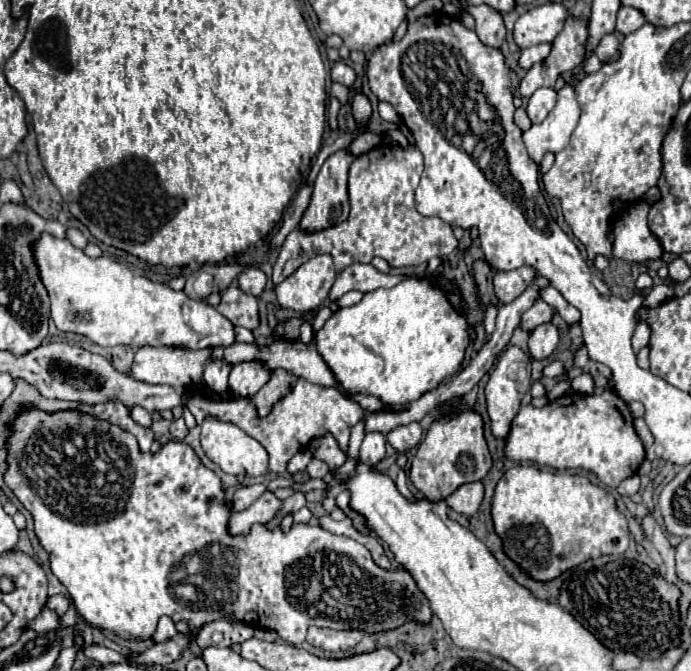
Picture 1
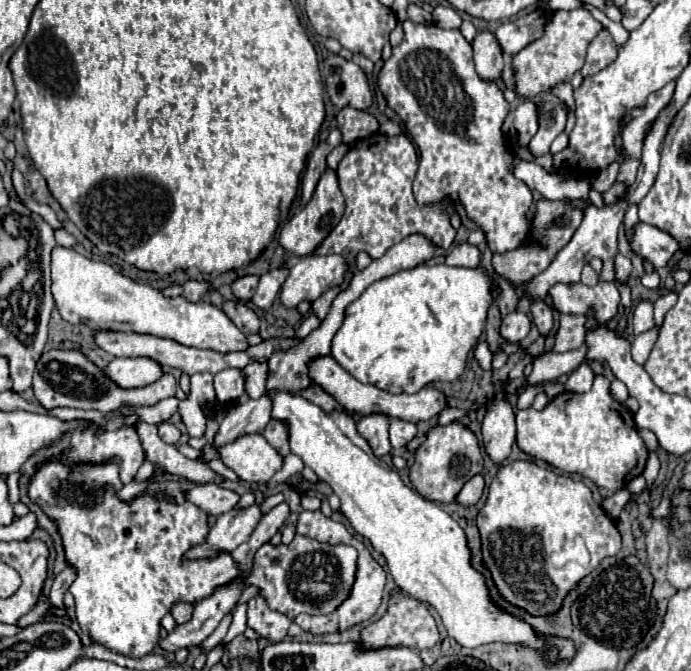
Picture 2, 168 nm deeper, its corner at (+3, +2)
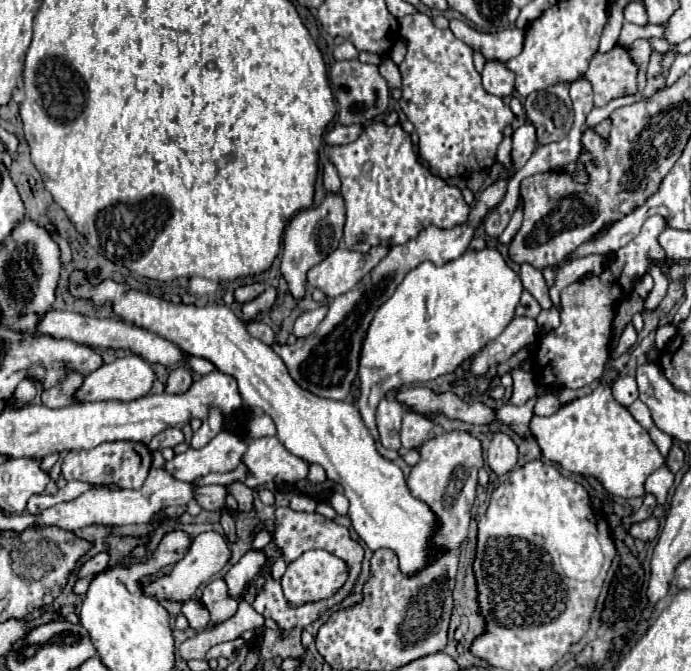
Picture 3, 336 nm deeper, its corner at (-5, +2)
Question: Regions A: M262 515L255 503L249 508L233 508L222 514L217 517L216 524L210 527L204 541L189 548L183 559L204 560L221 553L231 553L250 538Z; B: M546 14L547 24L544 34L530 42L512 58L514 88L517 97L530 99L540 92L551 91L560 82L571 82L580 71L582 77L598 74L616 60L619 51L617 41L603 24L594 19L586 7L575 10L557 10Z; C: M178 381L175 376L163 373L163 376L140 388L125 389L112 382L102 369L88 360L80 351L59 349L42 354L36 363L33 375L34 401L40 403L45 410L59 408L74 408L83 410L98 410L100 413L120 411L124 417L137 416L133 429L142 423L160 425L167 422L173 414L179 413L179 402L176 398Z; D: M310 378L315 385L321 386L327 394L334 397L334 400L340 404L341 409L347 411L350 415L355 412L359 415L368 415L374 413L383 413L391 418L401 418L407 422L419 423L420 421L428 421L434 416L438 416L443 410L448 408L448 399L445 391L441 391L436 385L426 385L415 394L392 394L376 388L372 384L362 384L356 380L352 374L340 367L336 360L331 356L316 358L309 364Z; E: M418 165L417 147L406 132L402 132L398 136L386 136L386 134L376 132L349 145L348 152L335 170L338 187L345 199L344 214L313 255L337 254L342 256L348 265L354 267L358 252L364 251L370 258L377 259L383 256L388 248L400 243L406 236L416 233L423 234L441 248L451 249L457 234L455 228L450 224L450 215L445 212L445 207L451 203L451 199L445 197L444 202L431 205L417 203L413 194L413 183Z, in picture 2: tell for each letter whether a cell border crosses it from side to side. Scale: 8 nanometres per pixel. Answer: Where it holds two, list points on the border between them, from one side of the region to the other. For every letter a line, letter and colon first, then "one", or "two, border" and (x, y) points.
A: one
B: two, border (604, 28), (587, 45), (584, 62), (580, 70)
C: two, border (174, 396), (164, 397), (147, 406), (124, 403), (119, 410)
D: one
E: one

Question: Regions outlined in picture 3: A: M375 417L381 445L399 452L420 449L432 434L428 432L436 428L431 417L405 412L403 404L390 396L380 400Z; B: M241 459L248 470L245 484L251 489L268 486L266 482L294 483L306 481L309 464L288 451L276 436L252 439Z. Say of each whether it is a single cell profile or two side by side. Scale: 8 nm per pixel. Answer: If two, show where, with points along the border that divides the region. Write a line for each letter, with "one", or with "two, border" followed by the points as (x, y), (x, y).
A: two, border (405, 412), (402, 415), (399, 430), (400, 446), (402, 449)
B: one

